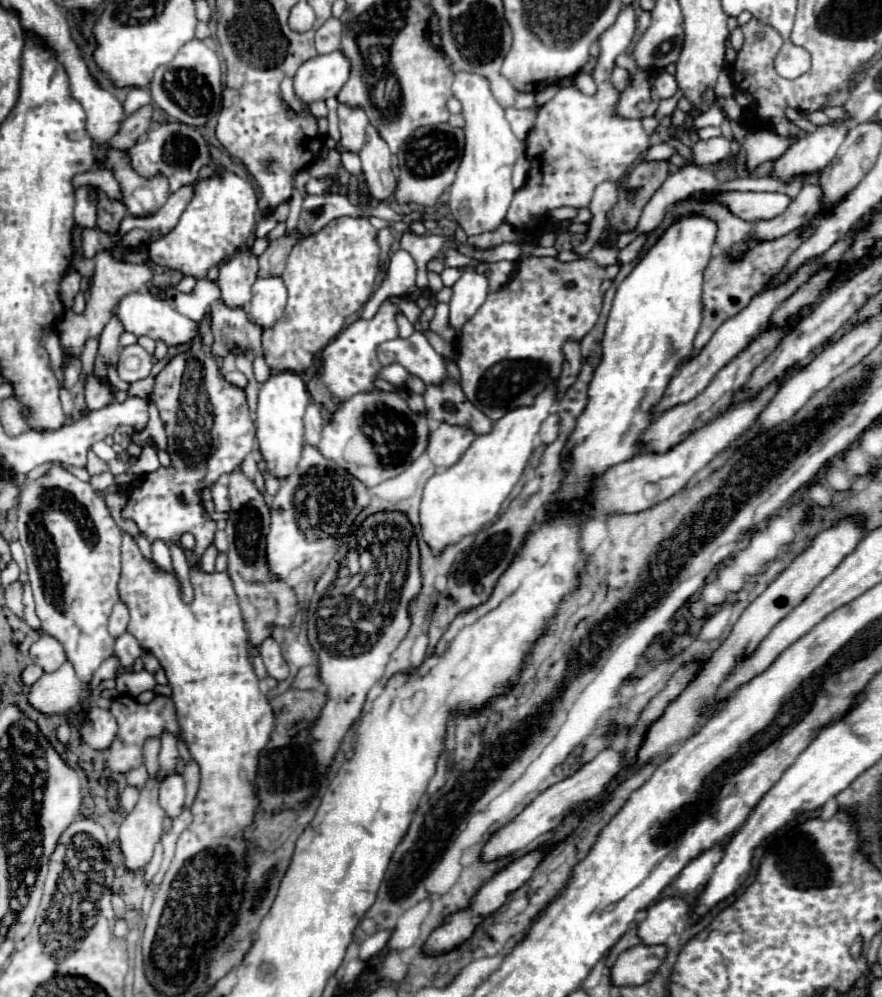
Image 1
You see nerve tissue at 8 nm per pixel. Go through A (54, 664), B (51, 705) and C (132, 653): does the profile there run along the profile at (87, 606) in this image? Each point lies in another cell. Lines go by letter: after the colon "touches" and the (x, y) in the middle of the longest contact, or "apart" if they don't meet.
A: touches (58, 643)
B: touches (74, 673)
C: touches (113, 647)

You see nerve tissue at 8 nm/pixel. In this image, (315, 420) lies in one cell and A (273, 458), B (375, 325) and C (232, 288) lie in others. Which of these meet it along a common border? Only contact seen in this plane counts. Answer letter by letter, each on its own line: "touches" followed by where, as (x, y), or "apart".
A: touches (303, 423)
B: touches (319, 404)
C: apart

